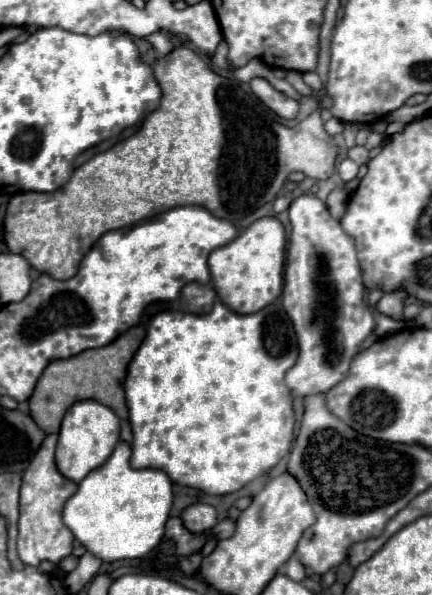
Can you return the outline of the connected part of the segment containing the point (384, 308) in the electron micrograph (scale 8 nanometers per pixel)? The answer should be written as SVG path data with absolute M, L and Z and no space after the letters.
M393 290L389 294L385 294L379 302L377 302L377 310L385 316L391 316L395 320L403 320L403 304L407 300L407 292L403 290Z

